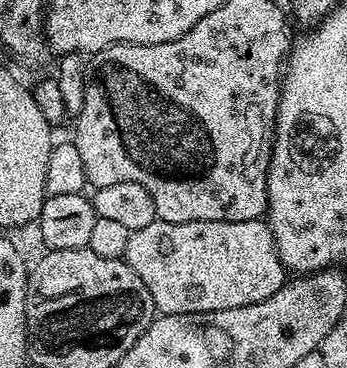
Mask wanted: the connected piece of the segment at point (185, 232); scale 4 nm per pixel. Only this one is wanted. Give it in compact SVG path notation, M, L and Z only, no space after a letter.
M98 219L92 228L90 251L100 253L100 257L122 259L144 281L144 289L154 302L155 312L164 315L183 315L184 313L204 313L220 309L236 309L240 305L256 305L268 301L288 282L286 266L278 256L278 245L269 222L262 219L252 221L164 221L158 219L144 225L144 229L131 231L117 221Z

